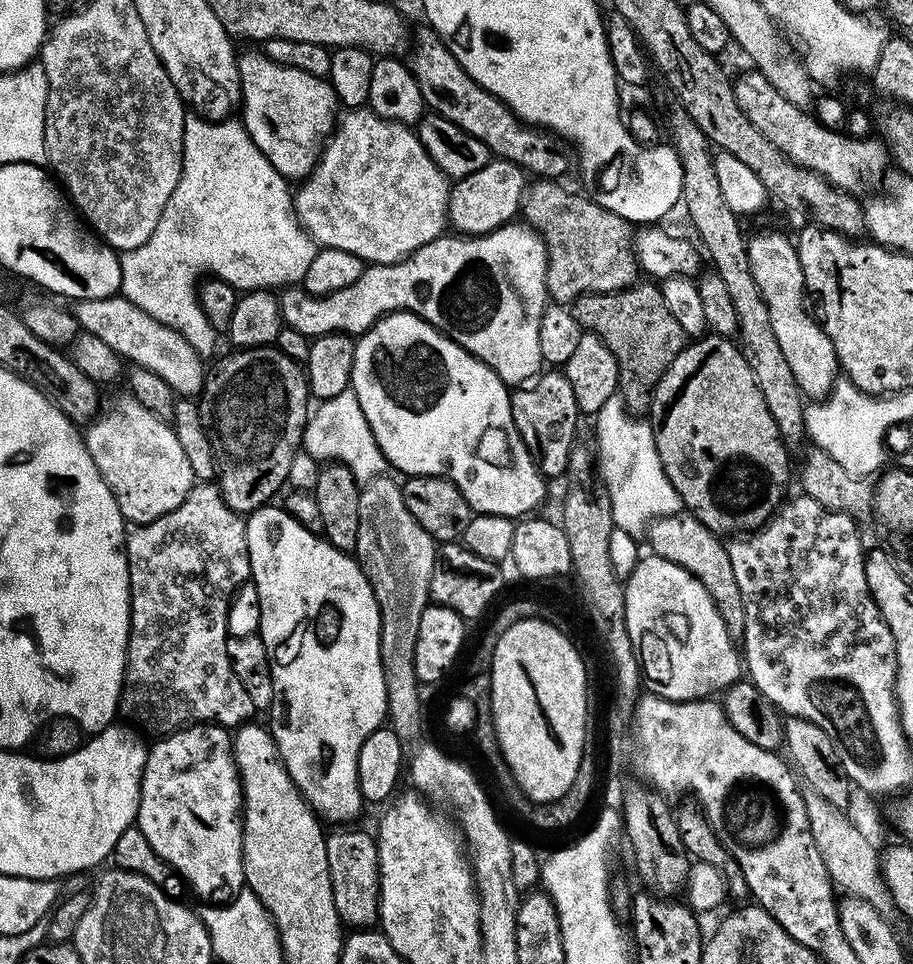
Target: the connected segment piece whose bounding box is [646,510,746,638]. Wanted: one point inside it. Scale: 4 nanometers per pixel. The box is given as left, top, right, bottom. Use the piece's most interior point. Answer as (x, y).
(680, 538)

